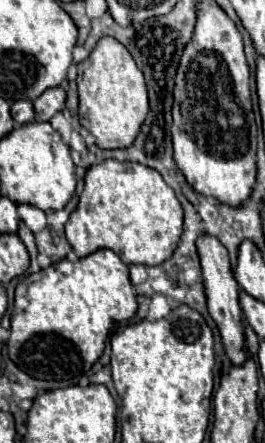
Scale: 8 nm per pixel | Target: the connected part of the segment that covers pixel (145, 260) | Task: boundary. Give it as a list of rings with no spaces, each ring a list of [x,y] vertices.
[[[105,159],[89,167],[85,189],[79,197],[77,209],[65,225],[65,235],[77,257],[85,257],[97,249],[111,249],[125,263],[161,265],[171,257],[171,251],[175,251],[181,227],[181,203],[159,171],[141,163]]]

